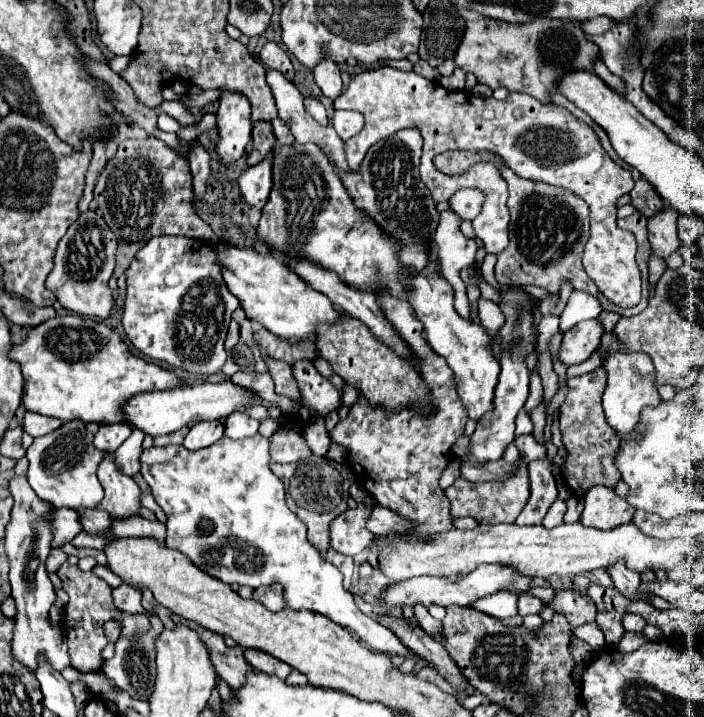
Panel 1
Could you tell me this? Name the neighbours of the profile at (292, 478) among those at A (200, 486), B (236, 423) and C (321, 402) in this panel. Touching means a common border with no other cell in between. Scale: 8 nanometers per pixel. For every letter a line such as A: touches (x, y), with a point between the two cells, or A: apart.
A: touches (293, 511)
B: apart
C: apart

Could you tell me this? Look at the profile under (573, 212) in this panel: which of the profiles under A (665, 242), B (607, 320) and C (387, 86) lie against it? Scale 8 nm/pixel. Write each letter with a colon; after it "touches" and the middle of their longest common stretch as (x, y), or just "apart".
A: touches (647, 236)
B: touches (613, 311)
C: touches (555, 186)

